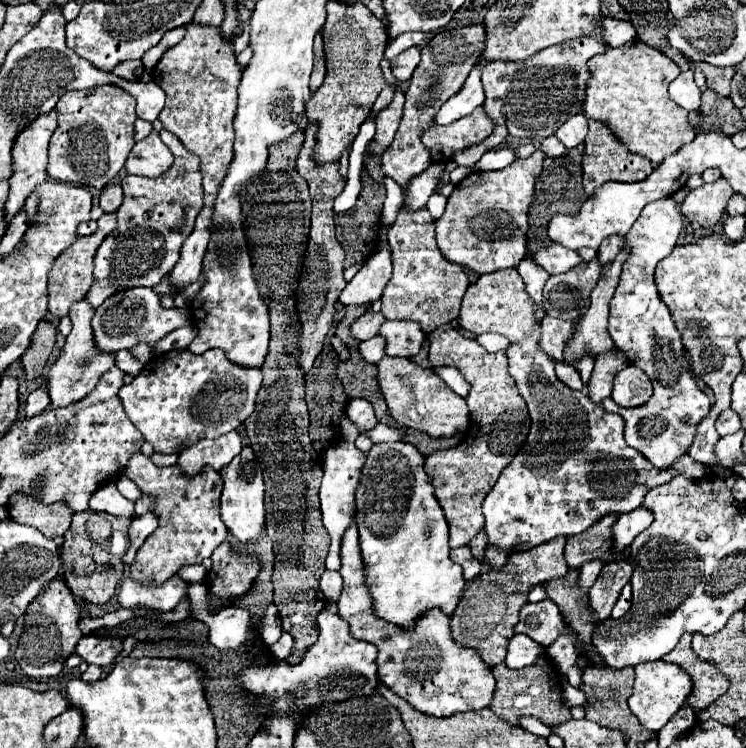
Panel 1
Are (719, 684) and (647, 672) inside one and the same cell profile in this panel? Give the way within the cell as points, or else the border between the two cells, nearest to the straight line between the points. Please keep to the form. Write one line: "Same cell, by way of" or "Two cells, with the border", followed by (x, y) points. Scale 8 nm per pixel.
Two cells, with the border (664, 659), (665, 662), (681, 666), (693, 681), (693, 692), (691, 692), (684, 705)

